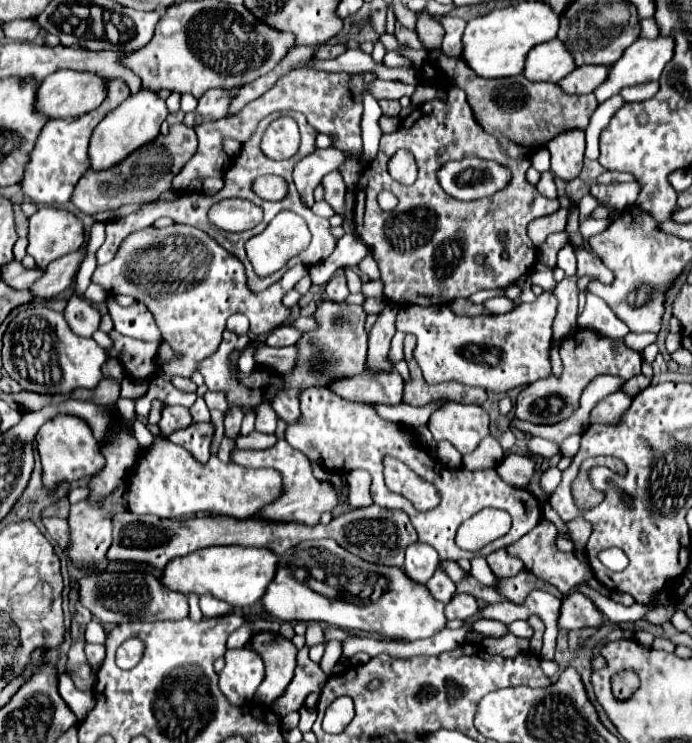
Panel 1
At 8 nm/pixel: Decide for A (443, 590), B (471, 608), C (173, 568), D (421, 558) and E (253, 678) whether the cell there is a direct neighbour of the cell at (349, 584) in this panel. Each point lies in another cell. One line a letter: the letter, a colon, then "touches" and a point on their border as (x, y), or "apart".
A: touches (432, 595)
B: touches (444, 613)
C: touches (270, 579)
D: touches (410, 579)
E: apart

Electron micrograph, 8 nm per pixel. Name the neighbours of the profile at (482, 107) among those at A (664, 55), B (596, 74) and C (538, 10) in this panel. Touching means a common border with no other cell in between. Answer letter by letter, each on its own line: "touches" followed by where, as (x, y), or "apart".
A: touches (596, 97)
B: touches (571, 94)
C: touches (486, 78)

